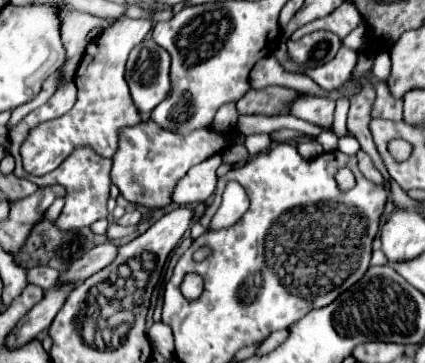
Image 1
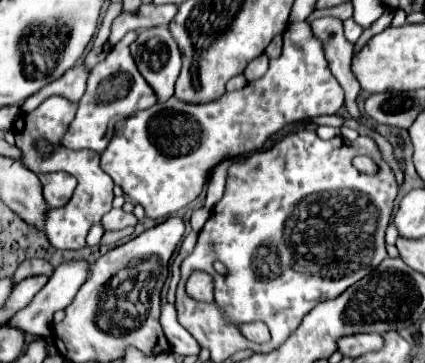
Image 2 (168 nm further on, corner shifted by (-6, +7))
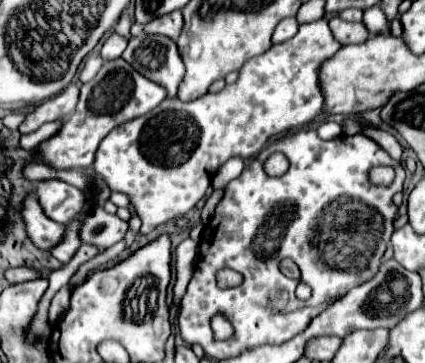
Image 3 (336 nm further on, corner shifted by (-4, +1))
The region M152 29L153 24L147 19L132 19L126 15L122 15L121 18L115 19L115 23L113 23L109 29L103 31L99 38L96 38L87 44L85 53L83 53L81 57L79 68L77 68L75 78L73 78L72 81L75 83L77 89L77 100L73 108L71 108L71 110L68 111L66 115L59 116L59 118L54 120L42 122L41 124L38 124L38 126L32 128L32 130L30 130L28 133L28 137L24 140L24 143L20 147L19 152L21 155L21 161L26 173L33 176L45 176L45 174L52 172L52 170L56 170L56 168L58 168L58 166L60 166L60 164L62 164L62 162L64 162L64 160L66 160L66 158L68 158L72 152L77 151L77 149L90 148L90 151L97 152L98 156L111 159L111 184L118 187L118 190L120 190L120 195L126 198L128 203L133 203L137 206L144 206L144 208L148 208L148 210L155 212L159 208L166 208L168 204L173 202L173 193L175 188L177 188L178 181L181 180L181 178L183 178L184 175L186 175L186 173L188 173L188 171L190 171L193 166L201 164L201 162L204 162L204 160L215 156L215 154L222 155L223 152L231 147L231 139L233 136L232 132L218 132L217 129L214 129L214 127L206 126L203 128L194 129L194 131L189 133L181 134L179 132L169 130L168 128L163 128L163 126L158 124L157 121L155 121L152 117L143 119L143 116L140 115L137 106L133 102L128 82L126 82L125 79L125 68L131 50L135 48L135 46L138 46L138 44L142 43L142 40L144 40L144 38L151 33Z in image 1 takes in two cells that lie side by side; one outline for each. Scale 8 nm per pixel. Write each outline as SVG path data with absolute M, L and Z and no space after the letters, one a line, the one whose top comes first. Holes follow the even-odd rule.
M126 15L87 44L73 83L77 100L66 115L42 122L28 133L20 147L24 171L33 176L45 176L56 170L72 152L90 148L98 156L111 159L118 149L118 133L123 127L141 123L143 116L134 104L130 87L125 79L125 68L130 52L151 33L153 24L147 19L132 19Z
M152 117L145 118L139 124L119 129L118 149L111 158L111 184L118 187L120 195L126 198L128 203L144 206L144 208L148 208L148 210L153 212L159 208L166 208L168 204L173 202L173 193L175 188L177 188L178 181L193 166L201 164L201 162L215 156L215 154L222 155L223 152L231 147L232 136L232 132L218 132L217 129L211 126L194 129L192 132L181 134L168 128L163 128Z

